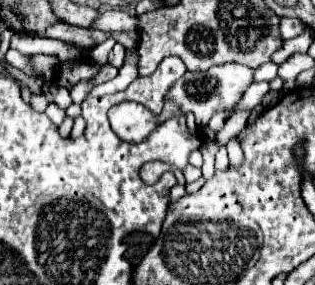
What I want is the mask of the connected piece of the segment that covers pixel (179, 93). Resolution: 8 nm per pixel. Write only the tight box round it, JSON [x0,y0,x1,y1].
[162,63,254,127]

